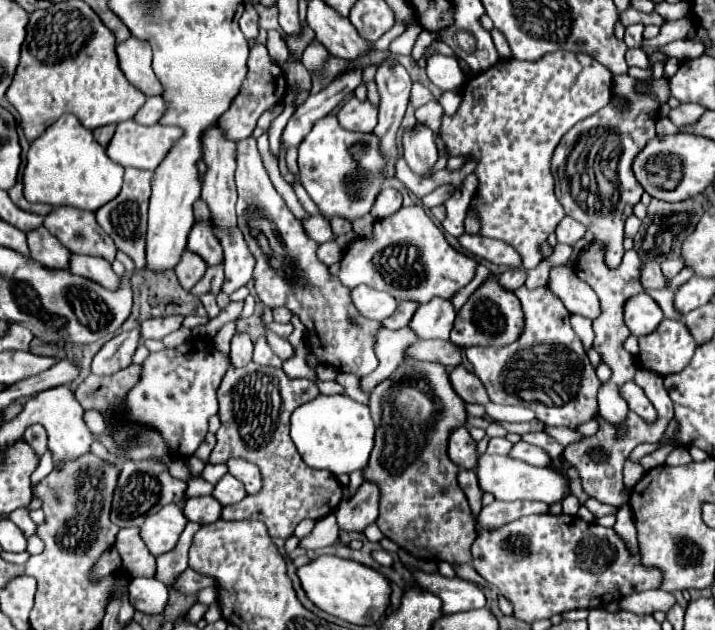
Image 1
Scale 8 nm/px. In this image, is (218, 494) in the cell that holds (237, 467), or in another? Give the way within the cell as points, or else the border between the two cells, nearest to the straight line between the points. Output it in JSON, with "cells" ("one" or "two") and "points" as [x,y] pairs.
{"cells":"two","points":[[228,473],[231,474],[231,476],[237,478],[237,480],[240,480],[245,485],[245,490],[247,491],[248,495]]}

